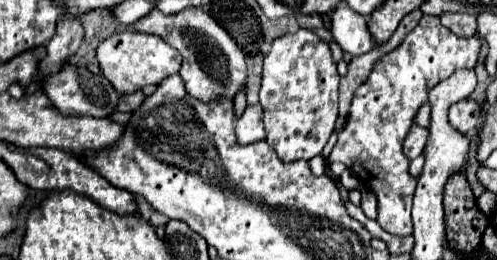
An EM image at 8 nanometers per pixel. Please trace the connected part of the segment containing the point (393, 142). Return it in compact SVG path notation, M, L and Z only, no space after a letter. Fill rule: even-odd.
M423 16L419 20L419 24L415 26L415 30L411 30L395 50L391 50L389 54L385 54L383 58L379 58L375 62L369 78L357 88L357 92L353 96L353 104L351 104L351 110L347 116L347 124L339 132L337 144L331 150L329 160L331 162L343 162L369 190L375 192L377 208L379 208L377 222L389 234L395 234L395 236L413 234L411 200L413 200L413 192L417 186L417 178L413 178L409 174L409 158L403 154L403 142L405 142L411 126L415 124L413 122L415 114L423 104L427 104L429 90L435 84L449 78L457 68L473 70L477 64L477 58L479 58L479 50L481 50L481 40L477 36L457 36L451 30L447 30L439 22L437 16Z

